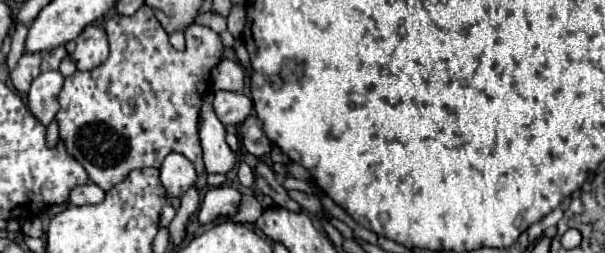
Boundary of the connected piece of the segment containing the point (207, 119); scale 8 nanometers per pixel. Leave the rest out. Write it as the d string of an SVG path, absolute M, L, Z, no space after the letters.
M207 92L203 98L201 126L199 126L203 160L205 160L207 172L227 174L233 168L233 164L237 162L237 156L233 154L233 150L225 142L225 126L215 116L211 102L213 102L213 94Z

